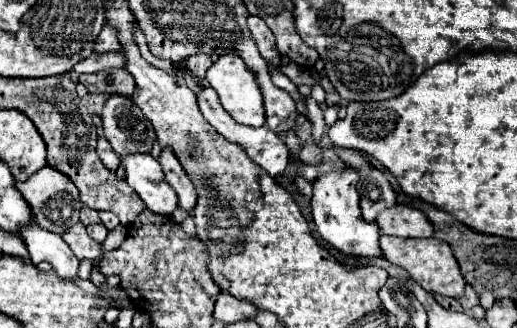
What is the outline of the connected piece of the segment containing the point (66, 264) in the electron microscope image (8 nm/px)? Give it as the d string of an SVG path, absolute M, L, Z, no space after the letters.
M30 223L30 227L22 227L20 237L26 243L34 265L38 265L40 261L48 261L60 277L72 281L78 277L78 259L60 235L54 235L50 231L44 231L36 223Z

